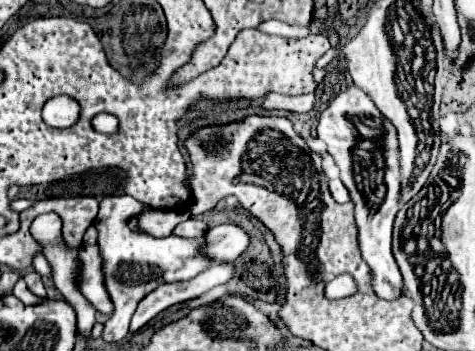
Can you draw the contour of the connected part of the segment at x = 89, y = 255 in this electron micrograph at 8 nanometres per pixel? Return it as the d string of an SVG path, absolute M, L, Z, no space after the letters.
M97 243L83 245L79 249L79 257L83 261L83 279L81 291L83 295L97 307L101 313L113 313L111 299L105 291L105 273L103 273L103 257L99 253Z

